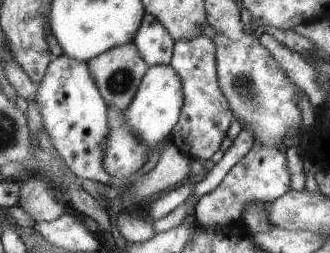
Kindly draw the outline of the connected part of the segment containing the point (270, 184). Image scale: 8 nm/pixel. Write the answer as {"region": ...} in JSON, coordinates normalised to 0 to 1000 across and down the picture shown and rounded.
{"region":[[[767,565],[752,605],[691,672],[667,723],[588,806],[591,885],[606,897],[679,897],[724,874],[730,818],[758,794],[815,798],[879,751],[879,684],[861,601],[839,581]]]}

